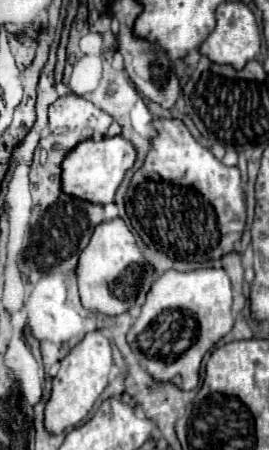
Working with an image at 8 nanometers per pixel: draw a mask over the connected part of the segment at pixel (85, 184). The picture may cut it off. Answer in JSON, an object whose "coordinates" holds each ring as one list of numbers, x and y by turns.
{"coordinates":[[110,137,110,139,102,139,102,141,82,141,78,143,62,161,62,177,60,177,60,185,62,191,66,195,78,197,82,201,90,201,90,203,112,203,114,199,114,191,118,189,124,173,134,165,136,161,136,151,132,147,132,143,128,143,124,137]]}

